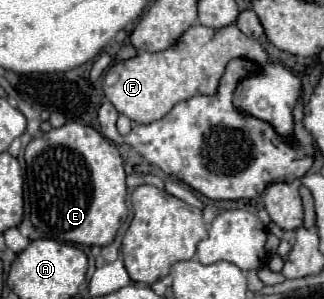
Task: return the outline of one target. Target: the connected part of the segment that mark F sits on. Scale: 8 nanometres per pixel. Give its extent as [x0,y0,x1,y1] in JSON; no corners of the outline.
[103,25,269,123]

